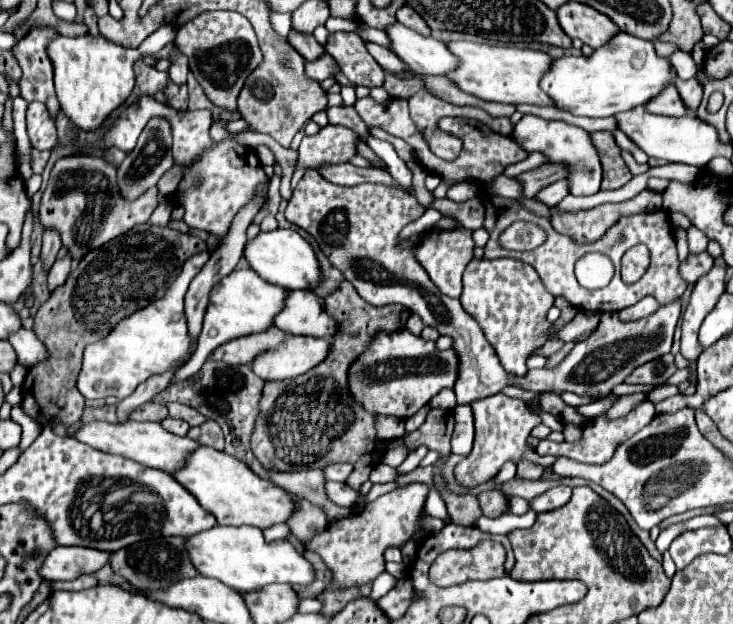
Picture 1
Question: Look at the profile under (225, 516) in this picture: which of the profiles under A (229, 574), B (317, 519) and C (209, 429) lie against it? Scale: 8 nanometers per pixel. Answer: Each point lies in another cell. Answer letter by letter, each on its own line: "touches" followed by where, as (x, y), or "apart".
A: touches (241, 526)
B: touches (295, 512)
C: touches (213, 448)

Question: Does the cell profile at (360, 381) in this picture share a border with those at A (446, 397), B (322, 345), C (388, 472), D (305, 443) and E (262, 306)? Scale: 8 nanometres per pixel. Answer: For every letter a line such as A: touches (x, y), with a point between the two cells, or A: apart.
A: touches (439, 392)
B: apart
C: apart
D: touches (356, 360)
E: apart

